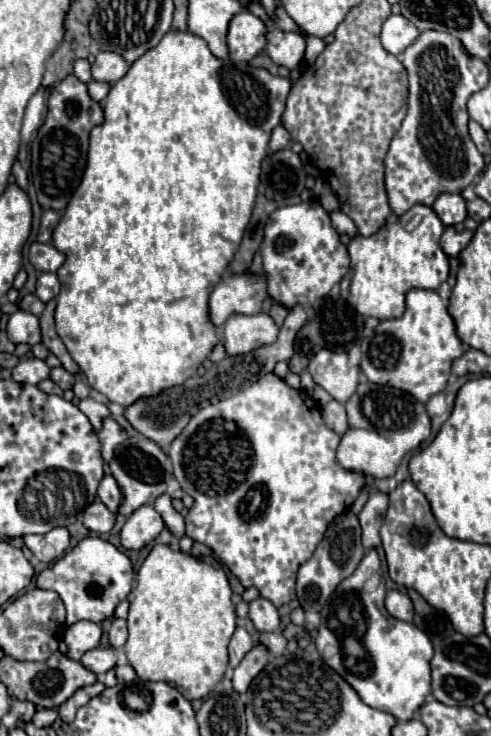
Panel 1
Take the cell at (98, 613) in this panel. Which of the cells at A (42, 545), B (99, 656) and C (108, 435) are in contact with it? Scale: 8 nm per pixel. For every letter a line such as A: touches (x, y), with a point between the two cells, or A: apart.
A: touches (55, 560)
B: apart
C: apart

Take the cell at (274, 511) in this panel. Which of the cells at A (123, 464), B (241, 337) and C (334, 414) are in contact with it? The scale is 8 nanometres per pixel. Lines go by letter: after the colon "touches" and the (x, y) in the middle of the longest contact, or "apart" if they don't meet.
A: touches (171, 464)
B: apart
C: touches (326, 424)

